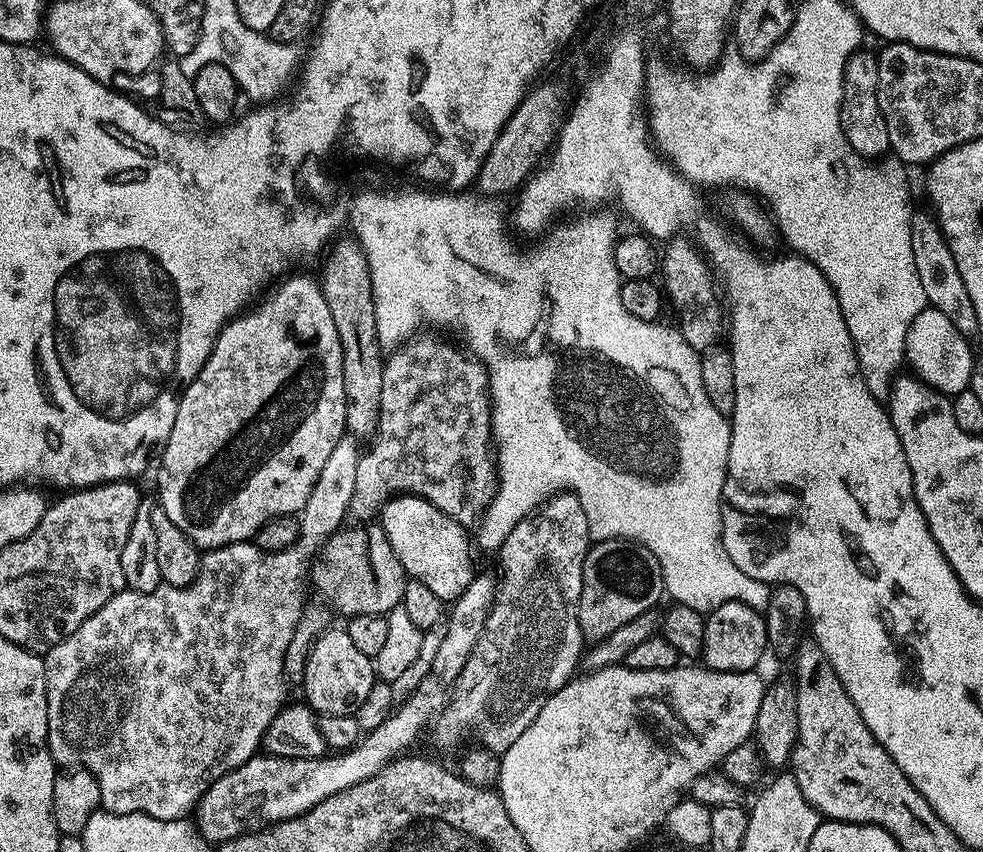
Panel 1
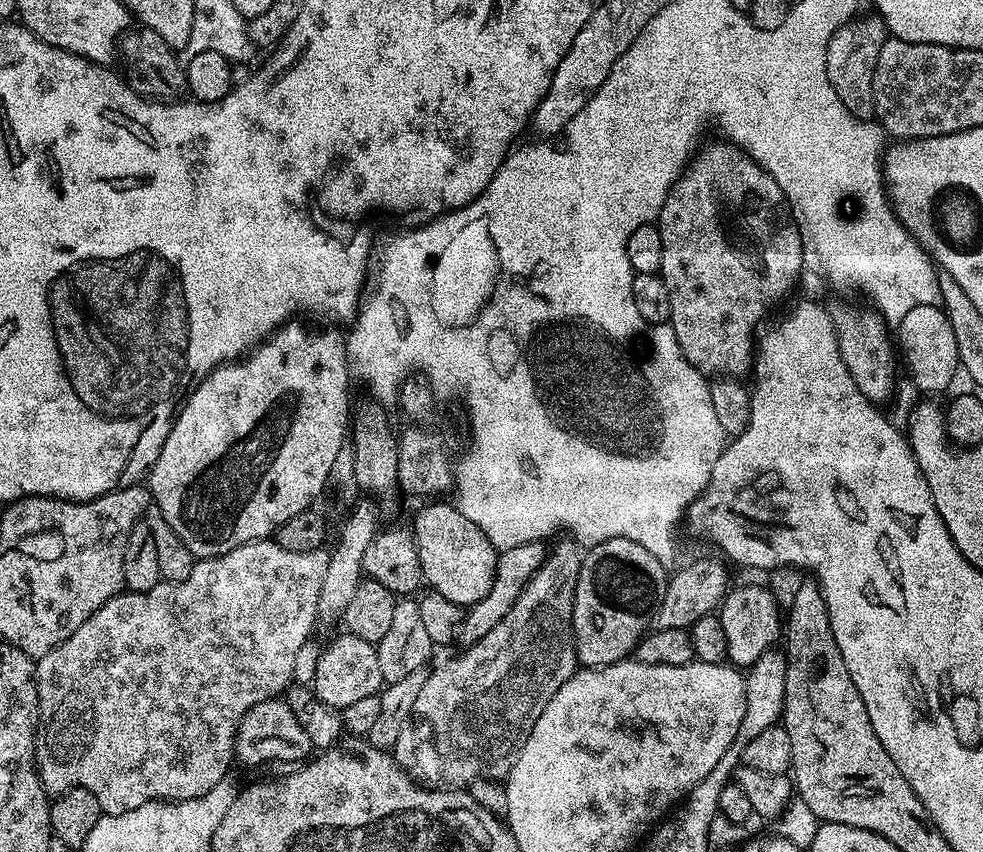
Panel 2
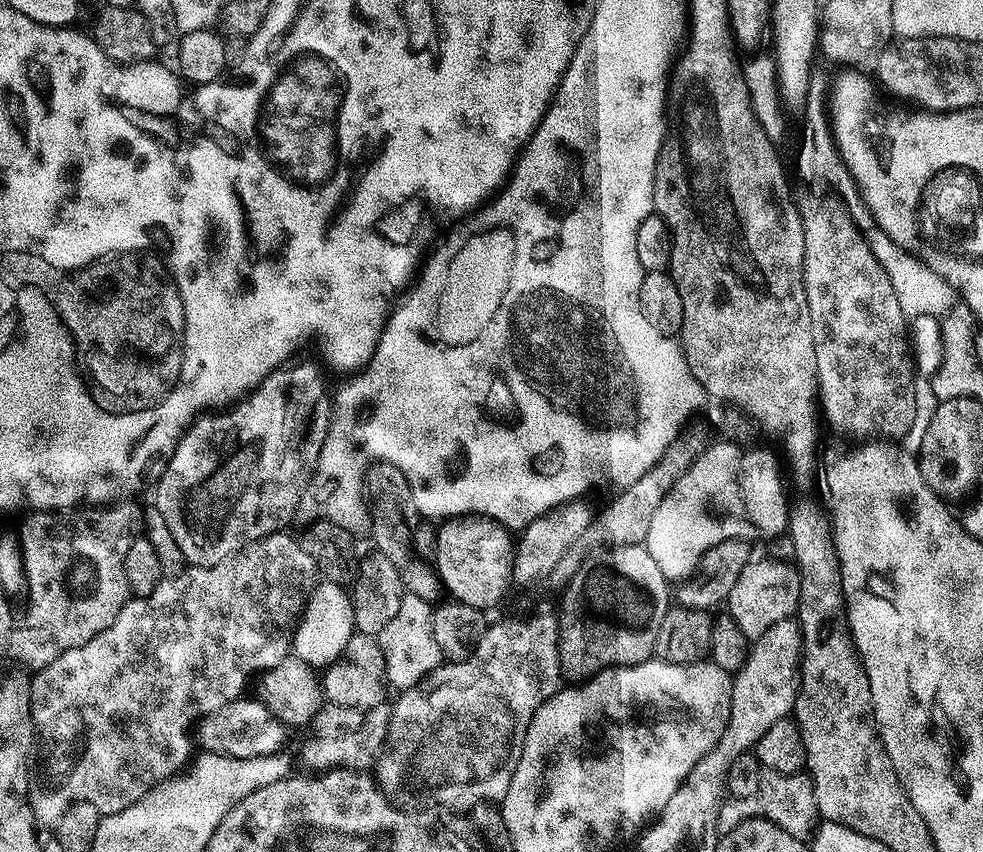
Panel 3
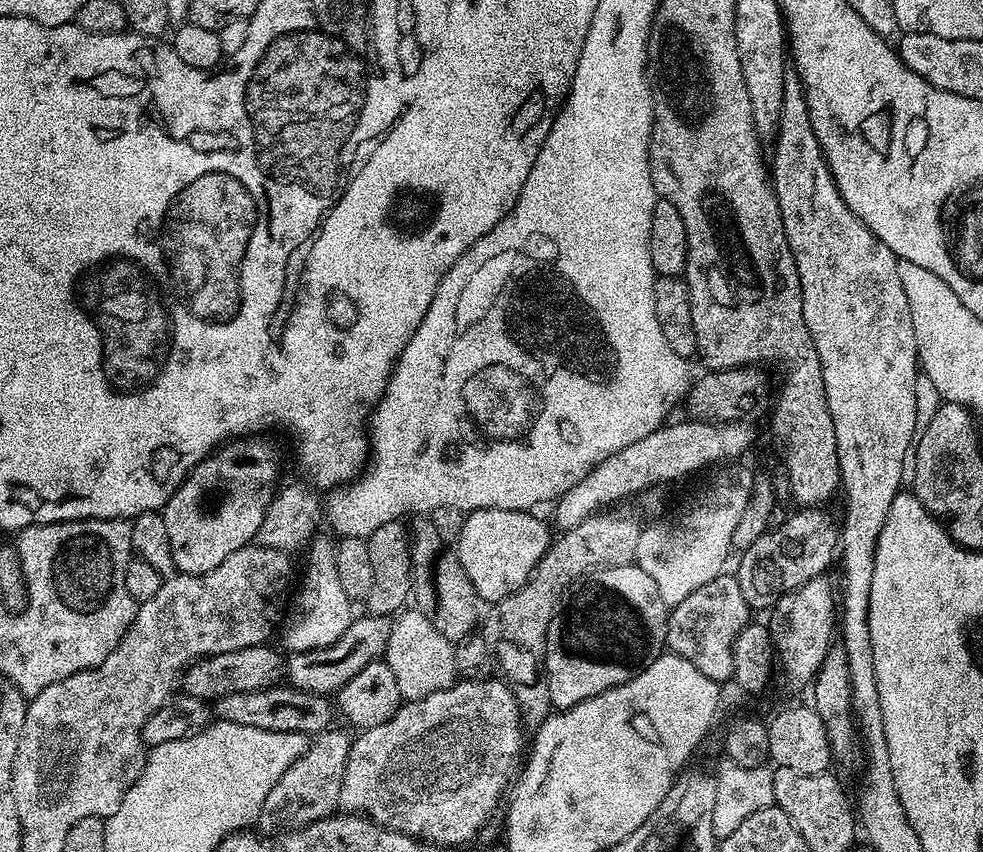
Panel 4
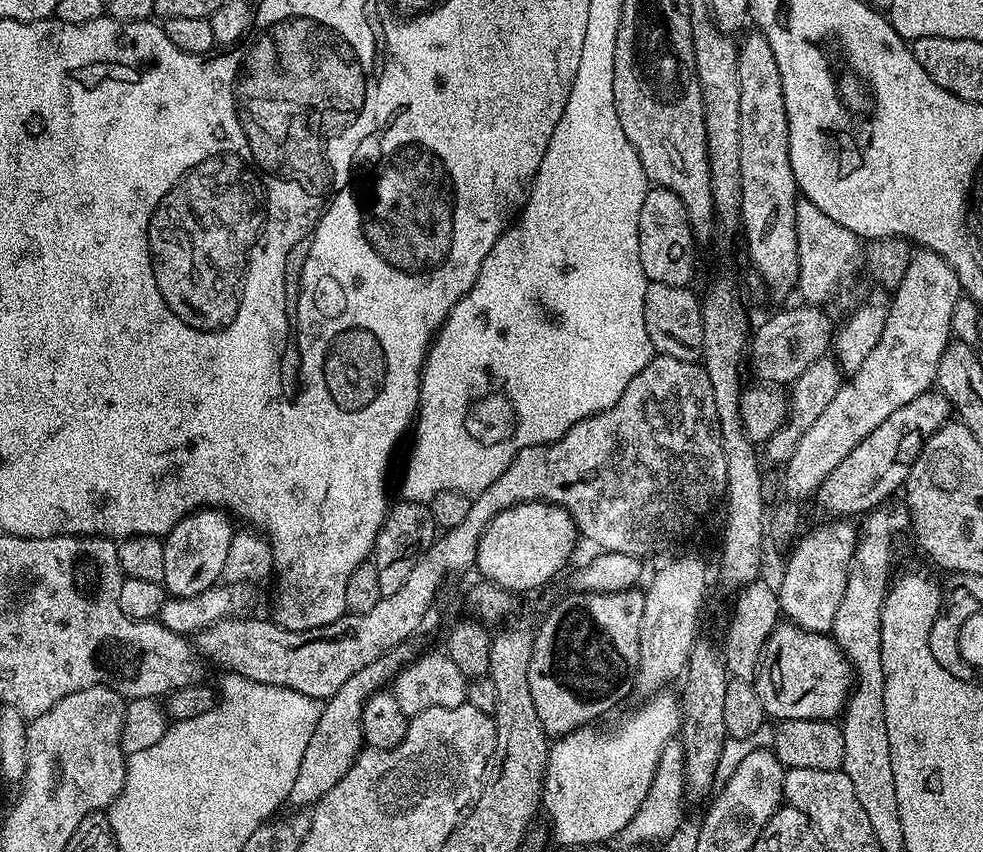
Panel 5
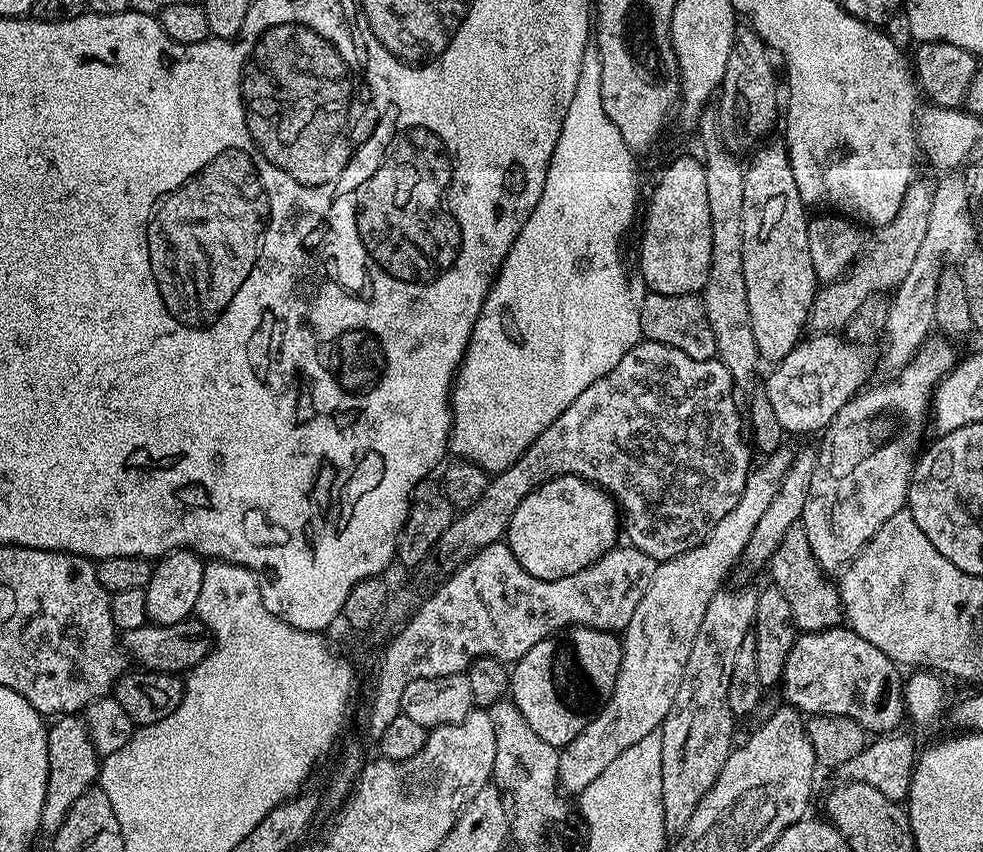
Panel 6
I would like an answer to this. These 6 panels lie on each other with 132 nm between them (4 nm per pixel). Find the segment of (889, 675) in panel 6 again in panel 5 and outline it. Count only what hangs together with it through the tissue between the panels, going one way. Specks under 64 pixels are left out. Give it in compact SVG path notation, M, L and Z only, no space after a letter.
M781 622L770 634L764 658L754 681L758 698L773 721L831 720L844 711L852 694L852 664L827 632L811 632L791 622Z

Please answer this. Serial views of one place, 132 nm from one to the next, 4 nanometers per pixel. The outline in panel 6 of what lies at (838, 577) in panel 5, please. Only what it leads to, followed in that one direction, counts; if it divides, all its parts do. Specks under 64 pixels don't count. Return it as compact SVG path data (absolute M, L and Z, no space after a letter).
M929 338L917 350L915 358L895 373L896 380L888 380L877 388L869 387L852 397L823 430L819 437L820 448L816 452L814 474L810 474L810 490L802 525L814 558L825 573L839 573L851 564L884 523L894 518L894 514L905 511L908 484L912 480L914 461L921 447L920 435L924 432L924 420L926 424L936 388L957 363L958 355L956 356L955 350L946 341Z

